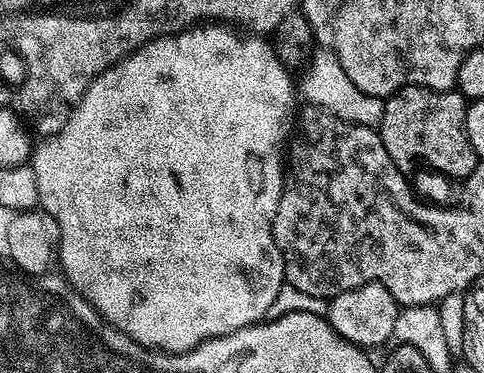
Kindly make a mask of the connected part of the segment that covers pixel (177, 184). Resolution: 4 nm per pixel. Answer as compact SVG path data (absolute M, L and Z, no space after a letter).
M199 24L192 26L188 30L179 30L176 34L165 34L162 38L154 38L150 42L133 50L125 58L121 58L117 64L105 70L84 92L84 96L74 106L72 116L55 134L43 137L42 142L33 147L32 165L34 175L36 176L36 188L38 189L38 201L41 209L48 215L49 221L62 229L62 238L56 242L56 258L60 263L60 269L66 276L66 281L70 283L70 288L87 302L93 310L96 310L109 326L115 326L120 332L124 332L132 340L136 340L142 346L150 350L162 350L165 354L183 354L192 348L196 348L201 342L206 342L209 338L219 338L225 334L231 334L237 330L243 330L246 326L253 326L266 318L268 308L276 299L277 293L283 283L286 282L286 273L284 272L284 260L280 248L274 239L274 217L276 208L280 204L282 195L282 183L284 181L284 151L288 146L288 139L296 126L296 110L294 114L294 94L296 98L296 82L290 79L290 74L286 71L286 66L282 63L283 55L279 53L273 45L266 43L267 39L262 36L247 36L245 33L233 34L231 27L226 24Z

